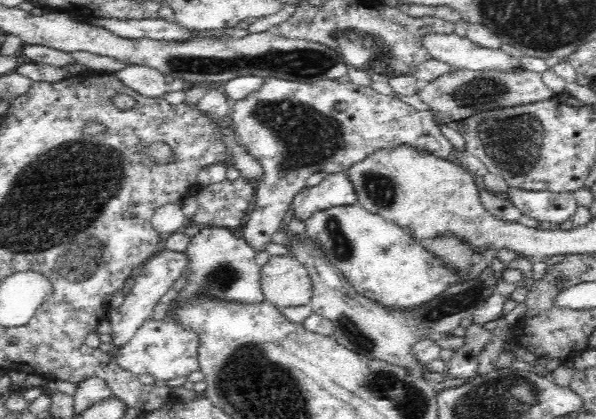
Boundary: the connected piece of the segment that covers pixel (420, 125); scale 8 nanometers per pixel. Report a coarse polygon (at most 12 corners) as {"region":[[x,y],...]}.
{"region":[[263,77],[231,103],[264,168],[242,238],[270,243],[314,173],[411,148],[433,114],[369,85]]}

